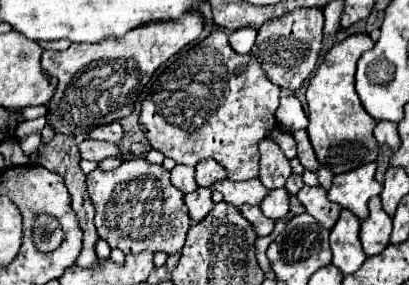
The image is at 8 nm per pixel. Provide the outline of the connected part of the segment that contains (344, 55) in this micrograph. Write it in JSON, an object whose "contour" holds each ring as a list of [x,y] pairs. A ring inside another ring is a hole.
{"contour":[[[353,34],[343,42],[335,44],[323,64],[317,68],[311,84],[307,88],[307,134],[313,144],[315,156],[321,166],[329,168],[333,174],[343,174],[359,168],[361,164],[373,162],[379,154],[379,144],[373,136],[375,120],[365,112],[361,100],[355,92],[355,66],[363,52],[373,48],[373,40],[367,34]]]}

